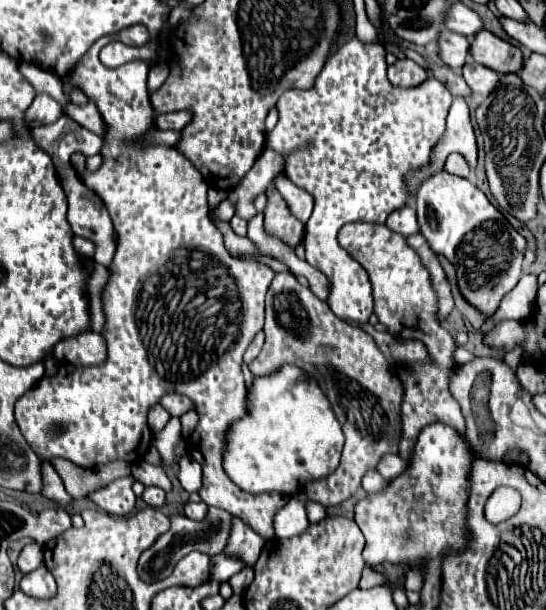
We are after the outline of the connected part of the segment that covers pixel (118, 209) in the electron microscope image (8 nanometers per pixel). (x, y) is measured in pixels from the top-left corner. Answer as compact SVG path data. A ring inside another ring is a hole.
M136 24L120 30L116 36L104 36L92 44L70 72L72 84L82 88L86 98L96 104L106 126L102 136L104 148L100 150L102 166L96 172L82 172L84 184L104 200L118 234L116 254L108 266L110 278L102 292L102 310L106 316L102 336L106 340L106 360L98 366L84 368L74 364L62 368L60 364L58 374L42 378L16 402L16 422L32 450L44 460L60 456L82 468L94 468L114 460L136 462L144 458L152 440L146 422L148 410L168 392L186 394L194 402L200 418L188 440L188 454L204 472L204 484L198 494L208 506L226 508L268 540L274 538L272 518L276 510L284 506L286 498L280 494L252 496L236 488L222 468L222 448L228 426L248 410L244 400L247 390L242 372L243 356L256 332L264 326L264 296L274 272L264 264L236 260L226 252L220 230L208 220L208 184L184 154L164 144L138 144L136 148L136 142L140 142L148 134L148 128L154 126L154 108L146 86L151 65L144 60L132 60L115 69L106 68L100 62L98 52L112 40L138 48L150 40L150 34L144 25Z

